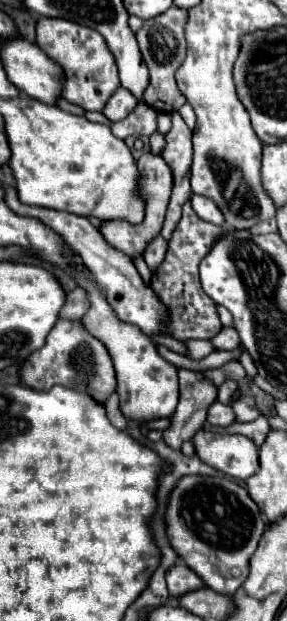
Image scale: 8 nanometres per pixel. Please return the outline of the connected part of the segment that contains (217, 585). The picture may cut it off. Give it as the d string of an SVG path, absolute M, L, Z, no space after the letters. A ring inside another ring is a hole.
M191 474L183 476L169 494L165 532L171 548L191 568L189 570L185 564L175 562L173 568L167 570L165 578L171 598L203 586L231 598L249 574L249 558L257 550L259 538L265 532L265 520L243 486L227 480L221 474Z

